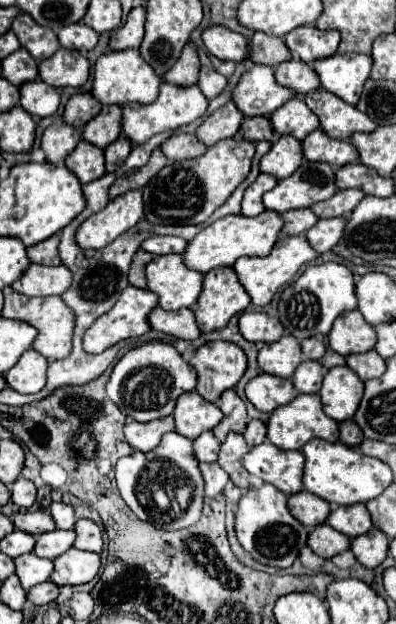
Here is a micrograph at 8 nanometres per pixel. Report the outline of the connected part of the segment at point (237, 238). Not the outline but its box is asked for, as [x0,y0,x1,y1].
[185,210,283,272]

